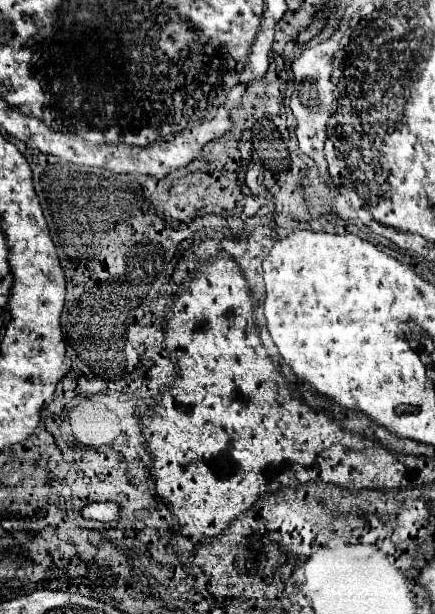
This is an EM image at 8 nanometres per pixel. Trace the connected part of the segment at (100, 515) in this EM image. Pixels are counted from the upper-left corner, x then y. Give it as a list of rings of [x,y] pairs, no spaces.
[[[91,502],[83,506],[81,516],[87,520],[99,520],[99,522],[111,522],[119,518],[119,508],[115,502]]]

